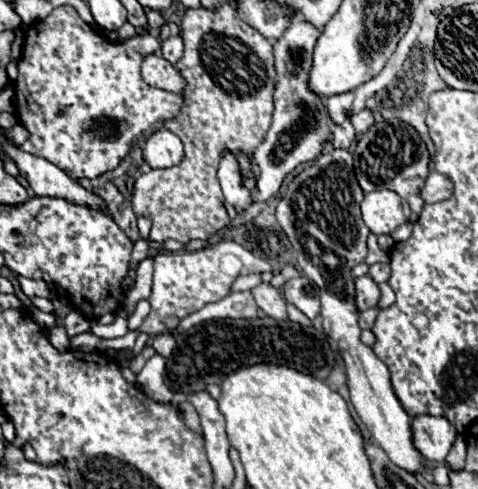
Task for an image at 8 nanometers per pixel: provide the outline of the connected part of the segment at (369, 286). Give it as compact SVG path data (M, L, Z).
M370 276L356 278L354 284L356 284L356 308L360 312L364 312L368 308L374 308L378 304L378 298L380 298L378 284Z

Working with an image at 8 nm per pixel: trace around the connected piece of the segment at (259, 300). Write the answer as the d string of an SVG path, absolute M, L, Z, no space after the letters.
M262 282L260 286L256 286L252 290L256 304L264 310L266 316L276 318L276 320L288 320L288 312L286 312L286 302L280 296L280 292L276 288L272 288L270 284Z

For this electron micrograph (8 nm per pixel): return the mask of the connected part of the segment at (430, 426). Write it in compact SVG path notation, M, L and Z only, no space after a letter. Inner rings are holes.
M420 414L412 418L412 442L428 462L444 462L456 440L456 428L446 418Z

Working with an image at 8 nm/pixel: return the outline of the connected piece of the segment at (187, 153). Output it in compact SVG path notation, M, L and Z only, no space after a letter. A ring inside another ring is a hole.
M222 4L218 12L198 8L186 10L182 18L182 32L184 40L184 56L178 60L176 70L182 74L186 88L182 90L184 106L180 108L178 118L164 122L164 128L174 132L184 144L184 160L178 166L166 170L148 170L134 182L132 192L132 210L136 216L144 216L152 220L150 240L164 242L164 240L208 240L218 230L230 224L228 212L224 210L224 196L220 182L216 178L216 166L220 164L222 152L228 150L232 154L242 152L250 162L256 146L264 140L274 112L274 86L276 86L276 70L272 58L272 44L252 26L238 18L232 4Z

